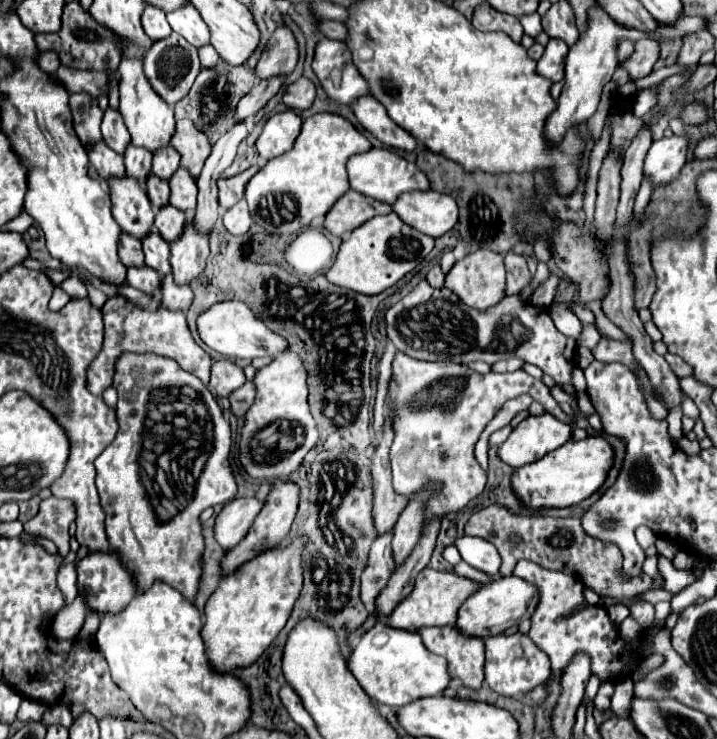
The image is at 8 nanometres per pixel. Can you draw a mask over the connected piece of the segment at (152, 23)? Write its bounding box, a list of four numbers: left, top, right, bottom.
[143,6,171,40]

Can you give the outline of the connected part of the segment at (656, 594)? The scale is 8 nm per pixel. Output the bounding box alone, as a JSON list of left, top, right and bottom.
[641,588,673,604]

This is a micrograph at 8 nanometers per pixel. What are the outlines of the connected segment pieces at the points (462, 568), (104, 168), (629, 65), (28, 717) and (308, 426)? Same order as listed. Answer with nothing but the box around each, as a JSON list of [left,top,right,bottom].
[[453,562,489,584],[87,140,125,180],[621,40,661,80],[17,700,45,722],[237,352,319,482]]

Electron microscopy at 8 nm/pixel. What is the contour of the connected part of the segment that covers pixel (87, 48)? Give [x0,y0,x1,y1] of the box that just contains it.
[37,2,121,70]

